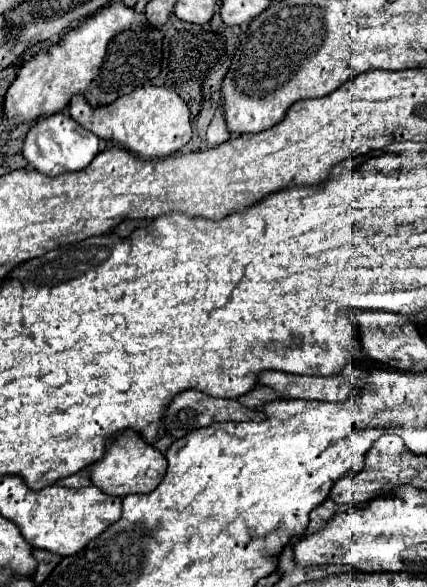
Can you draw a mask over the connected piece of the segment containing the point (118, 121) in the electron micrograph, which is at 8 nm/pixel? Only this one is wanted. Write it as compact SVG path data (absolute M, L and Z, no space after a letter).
M164 86L136 88L134 92L100 108L92 108L84 96L74 96L68 112L80 126L90 130L98 138L116 142L120 148L144 160L170 156L178 152L182 146L186 146L188 140L192 138L188 106L174 90Z

